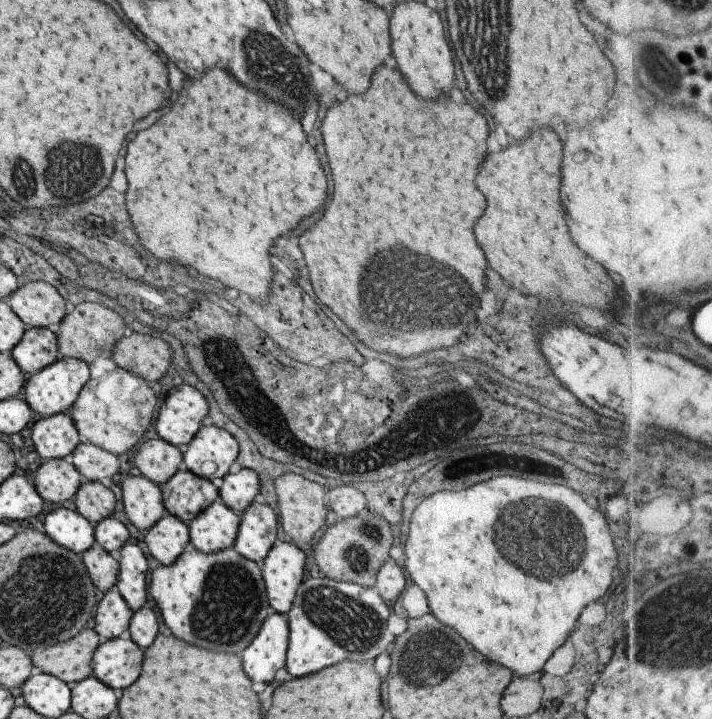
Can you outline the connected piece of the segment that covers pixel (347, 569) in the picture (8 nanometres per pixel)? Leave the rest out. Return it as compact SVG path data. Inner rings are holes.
M370 512L358 513L347 519L332 519L325 534L312 551L315 561L326 577L337 581L348 581L374 588L380 567L389 559L393 532L387 520L372 516Z

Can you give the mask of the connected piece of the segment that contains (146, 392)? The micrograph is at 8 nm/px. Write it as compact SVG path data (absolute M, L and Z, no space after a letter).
M122 367L100 378L88 379L68 412L81 439L116 456L130 452L144 436L156 410L156 396L148 383Z

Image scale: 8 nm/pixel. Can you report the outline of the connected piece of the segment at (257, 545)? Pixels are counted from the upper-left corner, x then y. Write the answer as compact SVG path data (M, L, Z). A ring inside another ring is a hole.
M253 502L240 518L234 549L244 558L260 565L278 541L276 514L270 505Z

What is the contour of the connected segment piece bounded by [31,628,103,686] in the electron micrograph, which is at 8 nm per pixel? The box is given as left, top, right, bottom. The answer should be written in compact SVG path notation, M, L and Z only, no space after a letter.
M82 629L70 640L58 643L34 654L35 671L46 673L71 686L92 676L92 659L103 639L95 629Z

